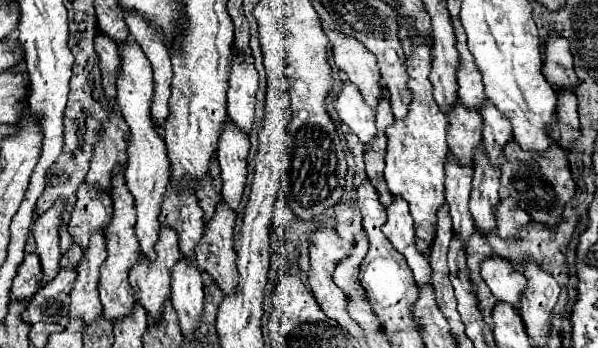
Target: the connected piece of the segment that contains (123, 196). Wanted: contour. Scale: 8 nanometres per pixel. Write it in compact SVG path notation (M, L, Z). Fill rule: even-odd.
M116 164L114 176L112 176L112 204L114 204L114 216L110 218L110 224L104 228L106 260L102 262L98 290L100 290L100 302L104 306L106 318L118 320L118 318L124 318L126 314L130 314L130 310L134 306L134 292L128 282L128 270L138 260L138 250L140 250L140 244L138 244L138 238L134 232L136 208L134 208L134 198L130 196L126 182L124 182L124 164Z

